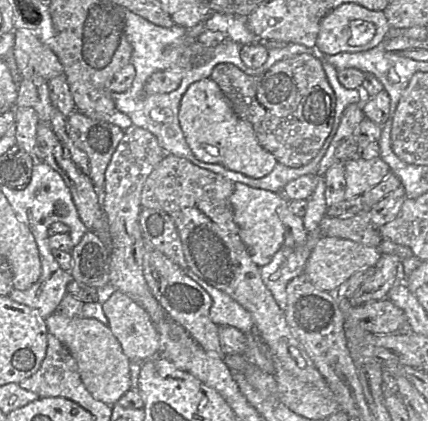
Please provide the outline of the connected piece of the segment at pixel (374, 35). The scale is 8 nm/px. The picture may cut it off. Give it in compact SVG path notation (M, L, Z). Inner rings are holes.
M355 3L342 4L321 20L314 49L324 55L365 52L381 44L390 29L383 11L369 10Z

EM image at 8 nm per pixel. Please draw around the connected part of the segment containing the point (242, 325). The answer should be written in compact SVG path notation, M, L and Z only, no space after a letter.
M190 269L183 270L191 279L196 281L212 298L212 306L209 312L211 320L220 326L233 326L245 334L252 334L255 325L252 315L238 302L226 293L209 285Z

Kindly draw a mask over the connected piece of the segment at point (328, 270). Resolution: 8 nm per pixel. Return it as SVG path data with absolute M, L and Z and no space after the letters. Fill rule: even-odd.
M322 237L307 260L304 274L308 281L317 289L334 293L355 273L374 267L380 256L377 249L351 240Z

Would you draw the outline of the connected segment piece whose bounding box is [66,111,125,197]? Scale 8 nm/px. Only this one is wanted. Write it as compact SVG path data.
M77 111L72 112L71 115L68 116L66 119L66 126L67 134L75 147L86 154L89 164L88 176L99 190L102 197L105 183L105 171L112 155L125 134L125 130L105 120L92 119Z

